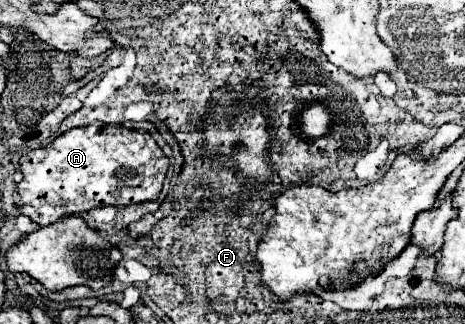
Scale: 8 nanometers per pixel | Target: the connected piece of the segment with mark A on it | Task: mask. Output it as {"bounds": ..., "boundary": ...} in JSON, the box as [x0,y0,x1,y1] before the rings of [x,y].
{"bounds":[18,123,168,227],"boundary":[[[92,123],[86,127],[70,129],[62,135],[58,135],[50,145],[28,151],[20,157],[20,171],[22,181],[18,183],[18,211],[26,217],[30,217],[40,227],[58,221],[64,215],[82,213],[100,205],[132,205],[156,199],[162,191],[162,181],[168,171],[168,157],[162,153],[162,149],[156,145],[156,141],[146,131],[138,129],[126,129],[120,125],[104,125],[104,123]]]}

